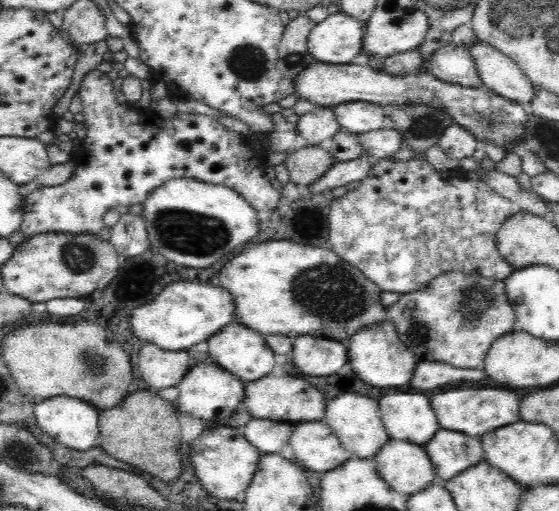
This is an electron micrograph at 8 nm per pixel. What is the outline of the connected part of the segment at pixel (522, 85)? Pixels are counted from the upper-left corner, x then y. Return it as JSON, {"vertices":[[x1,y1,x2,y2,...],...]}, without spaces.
{"vertices":[[484,42,474,45,469,52,486,88,524,107,531,104,537,88,514,61]]}

